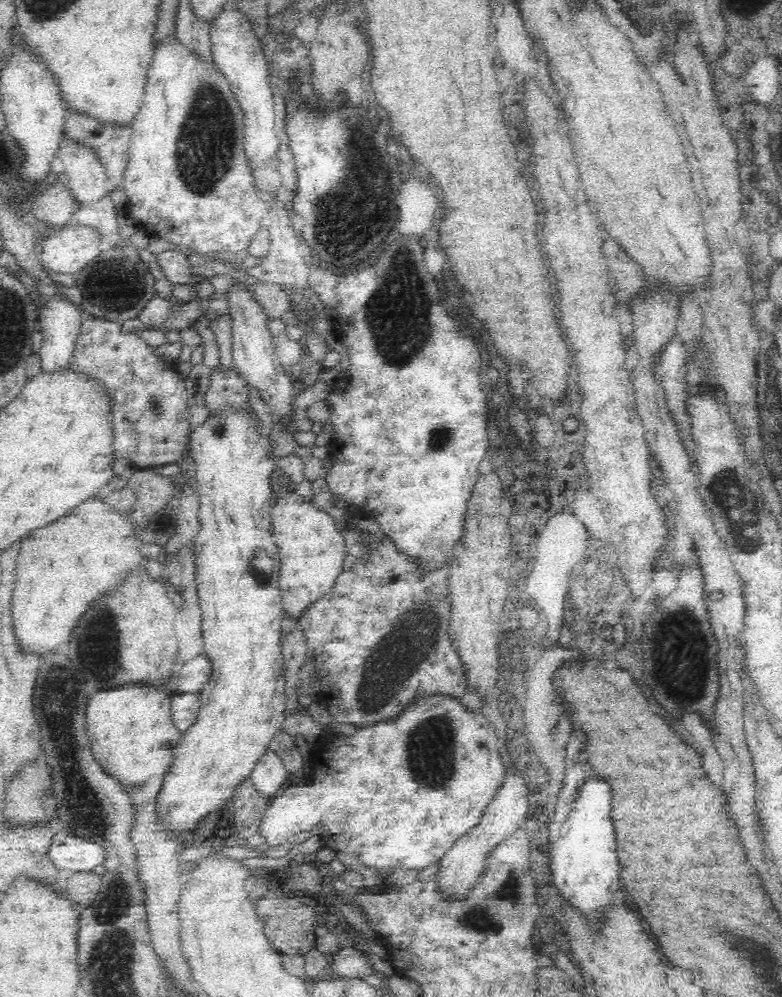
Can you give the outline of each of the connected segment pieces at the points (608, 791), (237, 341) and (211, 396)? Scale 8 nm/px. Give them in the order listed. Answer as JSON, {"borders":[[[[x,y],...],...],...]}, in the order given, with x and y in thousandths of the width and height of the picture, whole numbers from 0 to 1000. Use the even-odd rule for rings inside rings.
{"borders":[[[[733,729],[725,746],[723,776],[717,792],[712,798],[708,823],[717,824],[714,843],[707,846],[706,885],[714,897],[724,900],[734,910],[743,911],[749,919],[762,920],[772,907],[783,905],[785,895],[790,893],[790,855],[785,843],[785,824],[783,824],[783,790],[767,778],[747,780],[747,766],[742,764],[752,748],[752,736],[744,729]]],[[[313,273],[304,274],[303,277],[295,276],[298,279],[294,289],[286,295],[292,304],[290,315],[295,321],[295,355],[298,363],[307,373],[312,374],[313,381],[320,382],[322,387],[332,392],[332,398],[338,400],[338,404],[343,405],[348,410],[350,419],[358,419],[364,424],[367,415],[372,412],[372,397],[375,385],[371,383],[366,371],[362,370],[350,352],[348,344],[348,336],[343,332],[343,315],[327,300],[325,294],[317,289],[321,280]]],[[[301,371],[271,375],[262,403],[269,413],[284,406],[320,408],[313,382]]]]}

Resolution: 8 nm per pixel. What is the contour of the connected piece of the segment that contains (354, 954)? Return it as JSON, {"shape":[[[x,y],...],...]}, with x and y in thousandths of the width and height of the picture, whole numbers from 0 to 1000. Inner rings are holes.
{"shape":[[[450,950],[435,951],[423,959],[419,977],[427,980],[465,981],[478,975],[467,959]]]}

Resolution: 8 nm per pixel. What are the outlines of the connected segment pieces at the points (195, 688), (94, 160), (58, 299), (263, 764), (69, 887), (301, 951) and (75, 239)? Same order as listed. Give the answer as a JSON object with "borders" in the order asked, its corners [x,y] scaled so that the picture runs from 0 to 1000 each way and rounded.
{"borders":[[[[256,656],[238,665],[231,665],[226,670],[223,685],[226,696],[256,695],[267,684],[270,672],[269,661],[262,656]]],[[[82,136],[72,156],[82,163],[86,187],[97,201],[111,206],[138,195],[134,164],[123,149]]],[[[72,292],[51,305],[49,330],[55,335],[55,345],[50,351],[54,372],[73,372],[92,366],[102,326],[109,319],[106,311]]],[[[345,751],[340,752],[340,756],[332,760],[320,776],[325,789],[340,798],[341,802],[350,799],[350,796],[366,784],[367,778],[368,774],[358,758]]],[[[95,875],[82,886],[86,900],[97,906],[102,914],[123,903],[129,890],[129,878],[119,875]]],[[[343,899],[338,903],[332,902],[327,916],[330,916],[330,922],[338,926],[338,935],[343,944],[361,959],[390,958],[403,950],[403,931],[407,923],[404,923],[402,910],[394,904],[380,902],[379,905],[371,905],[368,900]]],[[[93,223],[86,225],[82,229],[77,229],[77,232],[70,237],[64,237],[54,242],[55,253],[49,261],[60,273],[95,277],[130,253],[132,238],[123,229],[107,225],[97,226]]]]}

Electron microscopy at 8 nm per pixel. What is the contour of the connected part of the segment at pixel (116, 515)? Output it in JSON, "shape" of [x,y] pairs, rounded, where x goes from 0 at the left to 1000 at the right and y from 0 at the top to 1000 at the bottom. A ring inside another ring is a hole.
{"shape":[[[118,497],[84,518],[28,540],[15,598],[18,634],[28,648],[54,656],[84,644],[102,614],[128,594],[155,583],[161,570],[174,570],[187,564],[179,554],[182,543],[168,525],[146,505]]]}

